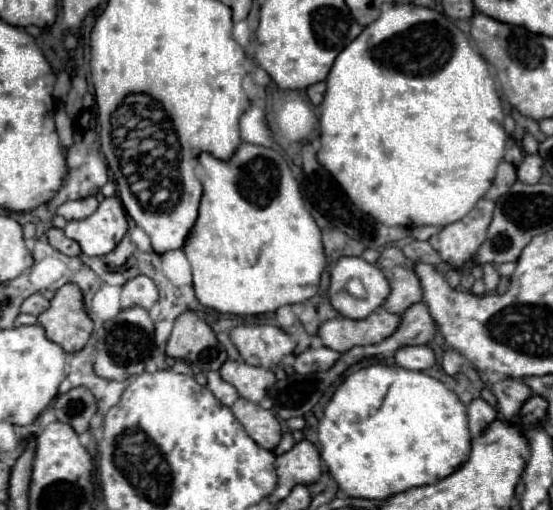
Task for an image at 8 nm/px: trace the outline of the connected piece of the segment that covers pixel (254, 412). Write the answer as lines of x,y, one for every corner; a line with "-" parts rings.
239,398
233,406
231,412
235,418
243,424
247,434
265,450
273,450
279,440
281,440
281,424
273,416
273,412
261,408
259,404
253,404
245,398

